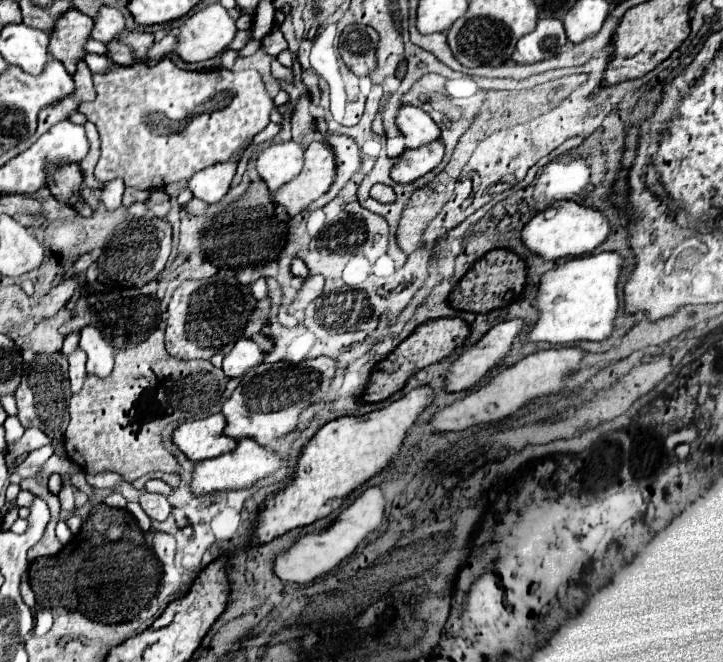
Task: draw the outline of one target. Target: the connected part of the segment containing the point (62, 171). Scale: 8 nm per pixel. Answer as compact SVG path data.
M59 164L55 172L51 172L47 176L47 188L51 190L51 194L61 200L67 202L77 196L79 188L83 186L83 176L79 172L79 166L73 164Z

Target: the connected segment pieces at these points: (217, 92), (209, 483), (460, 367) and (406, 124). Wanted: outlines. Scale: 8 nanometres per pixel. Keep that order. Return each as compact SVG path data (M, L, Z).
M169 58L149 66L147 62L135 62L131 66L111 64L103 74L93 74L97 98L93 102L79 104L79 112L97 126L101 136L101 158L95 166L95 178L107 182L123 178L125 186L137 190L159 190L177 180L189 180L195 172L229 160L239 152L241 144L253 138L269 124L273 100L265 92L257 70L203 70L189 72L177 68Z
M239 438L235 450L211 458L211 460L203 460L201 464L195 464L193 468L193 476L191 476L191 494L193 496L203 496L203 494L211 494L211 492L219 492L219 490L239 490L239 488L247 488L253 482L257 482L259 478L271 474L273 470L277 470L281 466L281 460L275 456L273 450L263 448L261 444L257 444L255 440L247 440L247 438Z
M521 320L495 324L475 346L451 362L449 370L445 372L445 390L461 392L475 386L511 350L511 342L521 328Z
M401 106L395 116L395 124L405 138L407 148L417 148L439 138L439 126L415 106Z

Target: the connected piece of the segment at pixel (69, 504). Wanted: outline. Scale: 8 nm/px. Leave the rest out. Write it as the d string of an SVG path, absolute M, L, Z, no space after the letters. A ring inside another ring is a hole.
M63 480L63 486L61 486L61 492L59 492L59 500L61 500L61 508L67 512L67 514L71 514L73 512L73 486L71 486L71 482L67 482L67 480Z

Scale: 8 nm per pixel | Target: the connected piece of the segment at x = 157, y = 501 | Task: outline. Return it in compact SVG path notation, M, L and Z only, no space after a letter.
M143 492L141 498L139 498L139 504L141 508L145 510L145 514L151 518L151 520L165 520L171 512L171 504L167 502L167 498L163 494L149 494L149 492Z

